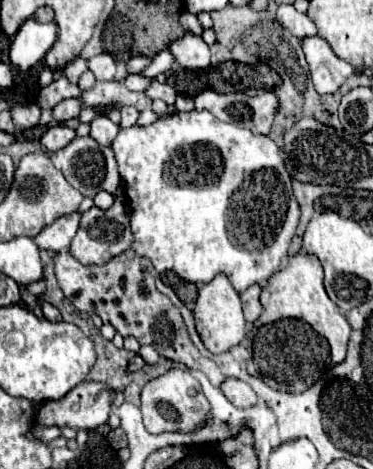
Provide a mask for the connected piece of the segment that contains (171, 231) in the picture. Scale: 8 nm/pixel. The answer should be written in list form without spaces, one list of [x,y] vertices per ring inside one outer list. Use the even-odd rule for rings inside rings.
[[[191,110],[191,112],[181,112],[169,118],[161,118],[149,126],[131,126],[131,128],[119,128],[117,138],[113,140],[113,152],[119,164],[119,174],[123,180],[123,188],[125,188],[125,198],[129,202],[129,210],[131,210],[131,232],[133,232],[133,244],[131,248],[137,252],[137,256],[147,258],[153,262],[157,272],[175,272],[179,278],[193,282],[193,284],[207,284],[211,282],[217,274],[225,274],[229,278],[229,282],[233,284],[235,292],[245,292],[249,286],[253,284],[263,284],[269,280],[269,276],[273,276],[273,272],[279,272],[285,258],[287,258],[287,250],[289,250],[289,242],[295,234],[297,228],[297,216],[299,216],[299,206],[293,200],[293,192],[291,192],[291,176],[285,168],[285,162],[281,158],[281,152],[277,148],[277,144],[271,140],[269,136],[255,136],[251,130],[239,128],[235,124],[229,122],[221,122],[217,120],[211,112],[203,110]],[[257,174],[265,174],[265,186],[257,184]],[[293,202],[293,224],[289,224],[289,230],[285,228],[287,222],[287,212],[289,212],[289,204]]]

